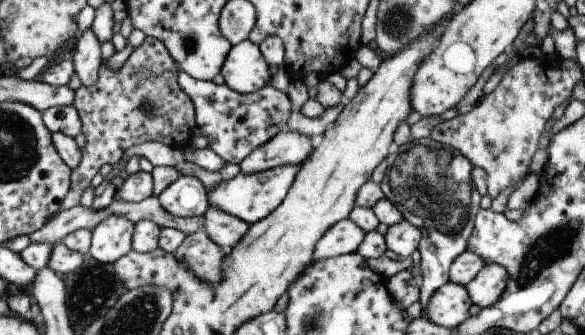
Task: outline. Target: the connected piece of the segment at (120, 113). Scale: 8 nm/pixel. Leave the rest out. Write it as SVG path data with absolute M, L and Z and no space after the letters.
M145 36L118 70L101 64L96 82L87 87L81 85L75 90L72 106L79 114L86 144L80 149L80 162L71 170L69 189L60 209L78 205L81 192L89 186L98 168L102 164L116 164L126 148L148 141L175 149L188 146L195 127L194 107L179 89L177 72L178 66L162 42Z

